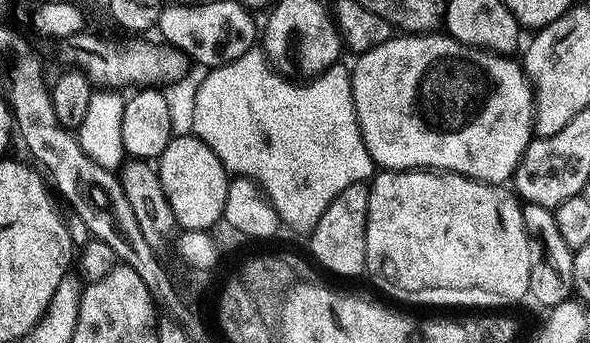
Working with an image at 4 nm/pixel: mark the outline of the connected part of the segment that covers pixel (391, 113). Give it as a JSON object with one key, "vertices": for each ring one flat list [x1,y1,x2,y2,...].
{"vertices":[[440,32,431,34,404,34,387,38,378,48,370,48,355,59,356,67,351,67,352,95,354,108,358,116,360,131,373,163,384,170,418,170,427,168,433,172,451,172,462,174,465,178,474,178,478,182,504,184,515,175,518,164,526,152,528,143,534,137,534,95,532,84,528,81,523,65,515,62,515,57,505,56,491,50,477,50,474,46,463,46,455,38]]}

